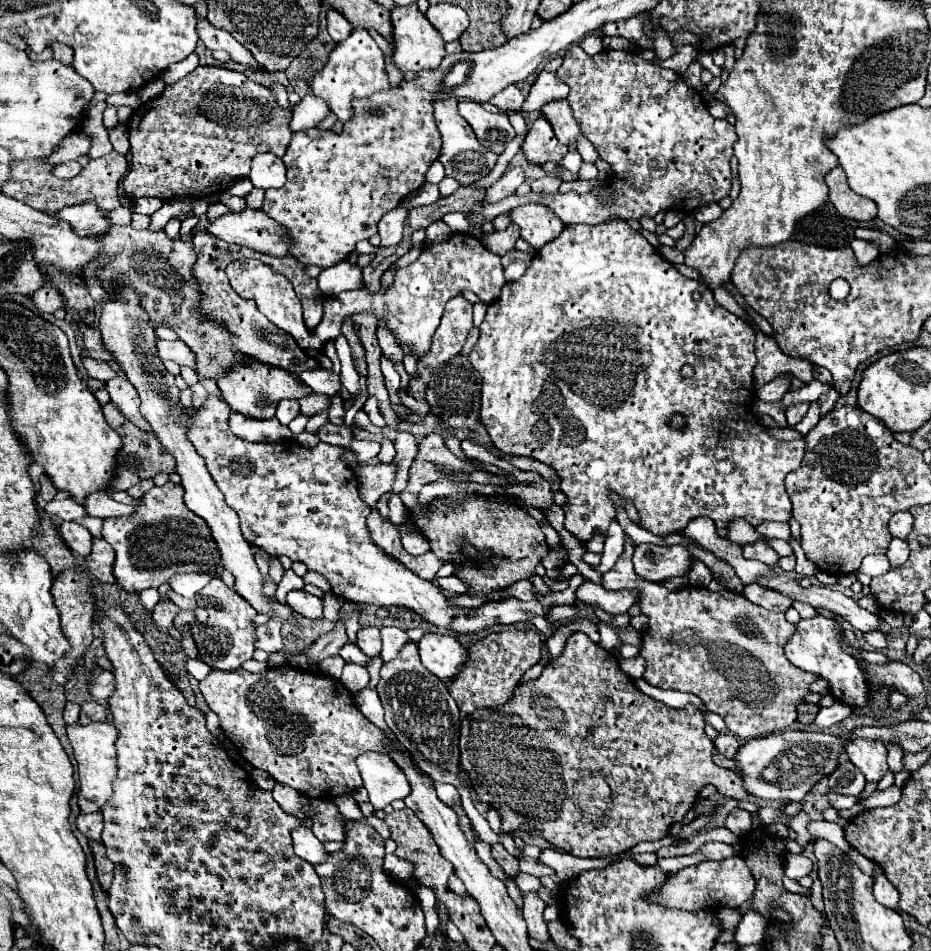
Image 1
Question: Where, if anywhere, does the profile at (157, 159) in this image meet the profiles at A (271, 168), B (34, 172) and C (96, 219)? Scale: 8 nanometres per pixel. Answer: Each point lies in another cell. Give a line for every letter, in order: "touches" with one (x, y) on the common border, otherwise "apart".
A: touches (260, 153)
B: touches (126, 173)
C: apart

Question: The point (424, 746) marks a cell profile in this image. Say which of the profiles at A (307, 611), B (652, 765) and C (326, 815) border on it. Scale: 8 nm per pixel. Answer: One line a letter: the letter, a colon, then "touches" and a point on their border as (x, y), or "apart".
A: apart
B: touches (458, 745)
C: apart

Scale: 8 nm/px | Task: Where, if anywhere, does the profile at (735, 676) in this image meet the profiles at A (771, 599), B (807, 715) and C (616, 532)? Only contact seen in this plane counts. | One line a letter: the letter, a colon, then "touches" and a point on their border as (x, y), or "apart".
A: touches (762, 606)
B: touches (796, 712)
C: touches (617, 560)

